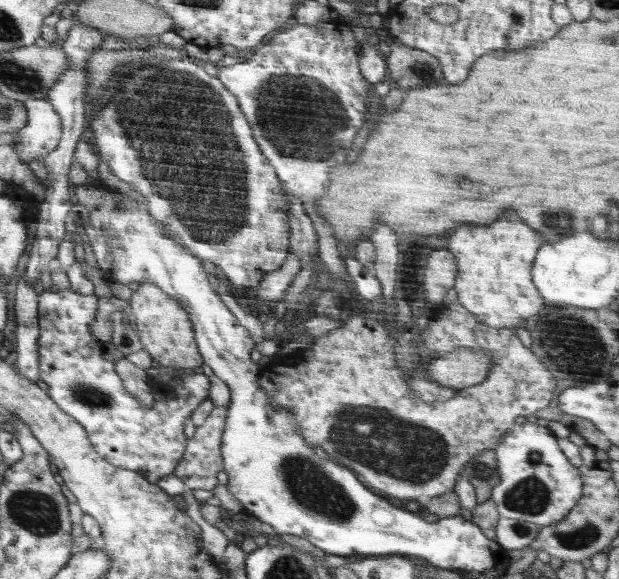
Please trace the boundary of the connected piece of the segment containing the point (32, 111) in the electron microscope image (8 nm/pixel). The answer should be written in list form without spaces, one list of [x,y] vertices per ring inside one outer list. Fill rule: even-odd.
[[[32,98],[27,104],[30,122],[16,133],[20,157],[30,164],[33,158],[46,162],[46,157],[58,148],[64,135],[64,120],[52,102]]]

